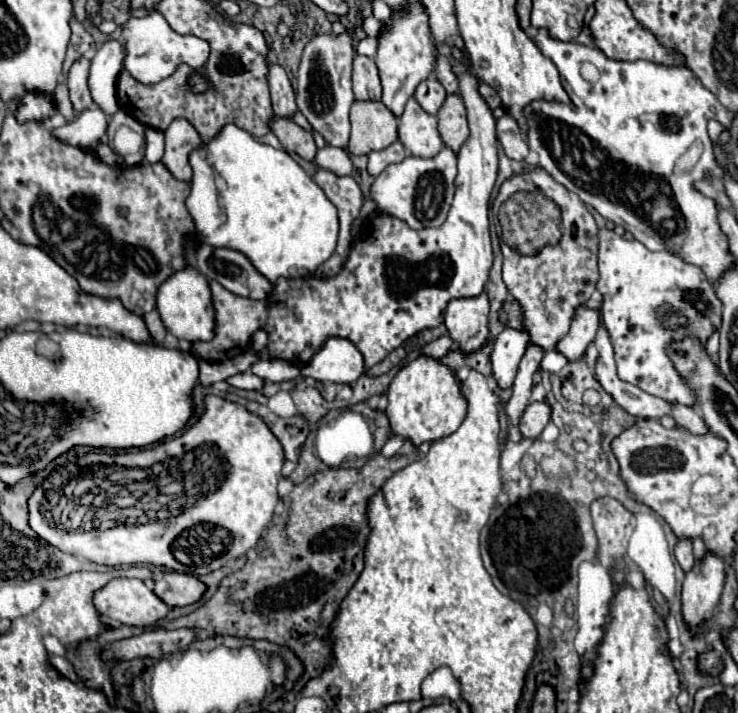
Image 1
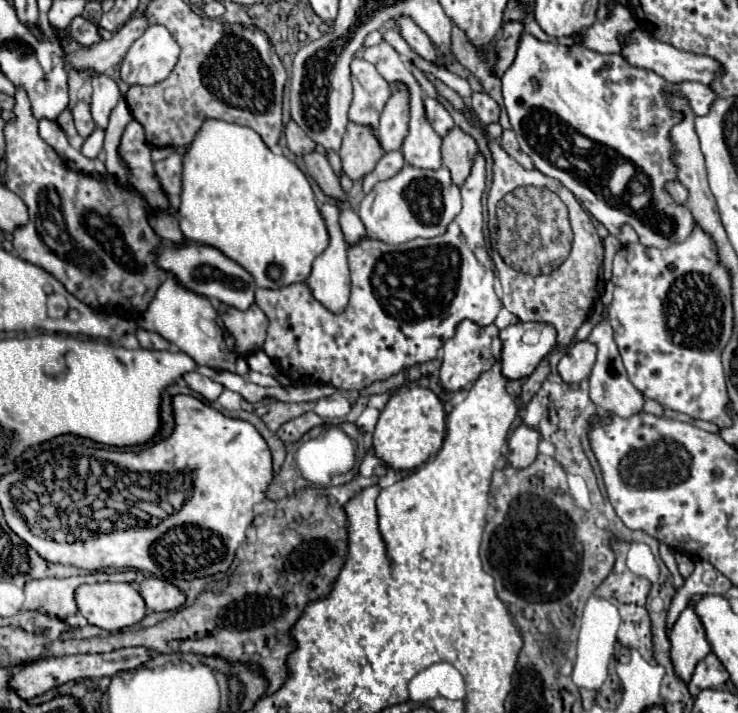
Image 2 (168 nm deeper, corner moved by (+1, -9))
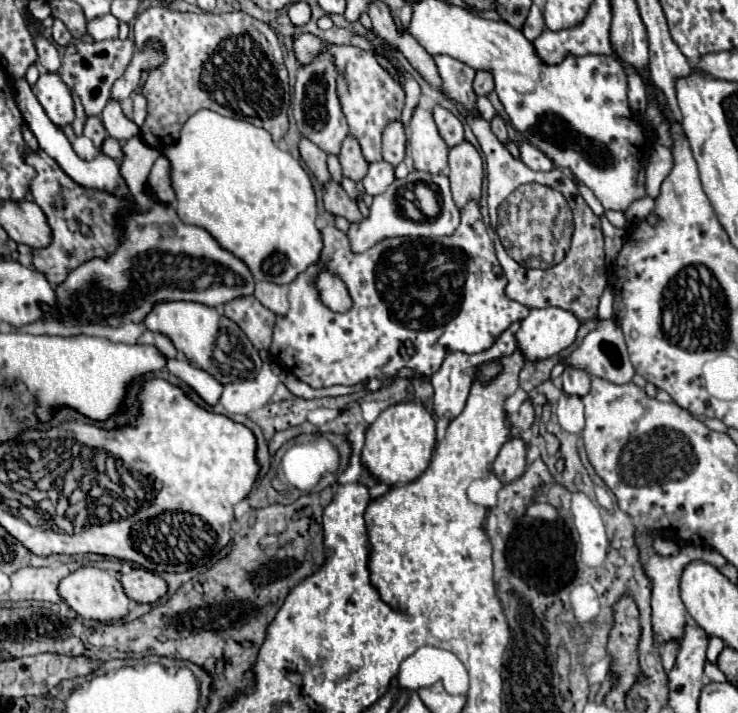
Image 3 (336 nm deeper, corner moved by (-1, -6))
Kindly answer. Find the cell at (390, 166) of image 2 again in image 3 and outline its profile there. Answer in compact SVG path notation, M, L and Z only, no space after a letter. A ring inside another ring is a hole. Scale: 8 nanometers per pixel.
M380 160L380 162L372 162L368 174L364 176L362 184L364 184L364 192L370 196L382 194L392 182L394 182L394 166Z

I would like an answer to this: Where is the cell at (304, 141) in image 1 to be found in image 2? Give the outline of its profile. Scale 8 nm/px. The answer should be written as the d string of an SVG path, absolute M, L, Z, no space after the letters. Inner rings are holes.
M320 153L304 155L304 163L306 163L306 169L308 169L308 175L318 183L318 187L324 191L326 197L332 197L332 199L342 201L342 203L348 201L344 189L340 187L336 173L332 171L332 167L330 167L330 163L324 155L320 155Z

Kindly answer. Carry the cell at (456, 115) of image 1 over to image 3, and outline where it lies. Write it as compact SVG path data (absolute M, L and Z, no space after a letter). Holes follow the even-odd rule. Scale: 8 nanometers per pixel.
M466 140L458 146L452 146L448 154L448 166L450 166L448 178L454 202L462 208L466 200L480 200L484 166L478 150Z

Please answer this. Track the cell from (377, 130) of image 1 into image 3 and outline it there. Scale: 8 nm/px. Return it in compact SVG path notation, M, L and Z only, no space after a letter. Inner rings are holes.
M350 134L346 136L346 140L342 142L342 150L338 154L340 164L342 164L342 174L354 182L362 180L368 172L368 162L362 156L362 148L358 144L358 140Z

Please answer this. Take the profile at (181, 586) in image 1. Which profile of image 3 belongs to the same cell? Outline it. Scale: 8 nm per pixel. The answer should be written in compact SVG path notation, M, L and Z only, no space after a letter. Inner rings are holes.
M144 568L128 570L120 576L120 582L124 586L126 596L140 604L154 604L168 592L168 584L158 574Z

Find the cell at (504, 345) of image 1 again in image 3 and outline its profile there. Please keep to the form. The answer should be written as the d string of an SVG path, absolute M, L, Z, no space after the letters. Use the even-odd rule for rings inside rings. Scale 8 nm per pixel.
M562 308L530 310L530 314L520 322L516 342L524 360L546 360L574 342L578 326L580 322L576 316Z

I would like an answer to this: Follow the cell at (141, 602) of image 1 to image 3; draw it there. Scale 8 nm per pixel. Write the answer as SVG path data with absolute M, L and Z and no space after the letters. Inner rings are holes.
M92 566L80 568L76 572L72 572L70 576L66 576L60 586L58 586L60 596L70 604L72 610L76 610L84 620L98 620L98 622L118 622L124 616L128 616L130 612L130 604L134 604L124 588L122 582L116 574L110 574L106 570L98 570Z

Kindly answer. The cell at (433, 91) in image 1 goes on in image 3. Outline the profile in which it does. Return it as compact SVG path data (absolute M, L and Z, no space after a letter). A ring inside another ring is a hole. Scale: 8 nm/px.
M434 106L434 122L438 126L440 136L444 138L444 142L448 146L456 146L456 144L460 144L464 140L462 122L450 110L446 110L442 106Z

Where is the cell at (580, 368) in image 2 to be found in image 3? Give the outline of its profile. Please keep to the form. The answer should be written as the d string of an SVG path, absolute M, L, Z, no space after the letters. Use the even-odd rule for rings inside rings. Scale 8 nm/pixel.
M566 366L562 372L564 380L564 394L576 394L576 396L586 396L590 390L590 374L586 370Z

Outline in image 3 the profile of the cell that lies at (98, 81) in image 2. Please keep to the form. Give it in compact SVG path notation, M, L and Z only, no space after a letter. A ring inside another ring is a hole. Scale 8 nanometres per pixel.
M114 98L108 100L108 104L106 104L106 108L102 110L100 118L102 118L102 124L104 124L106 132L108 132L112 138L116 138L116 140L128 140L130 136L138 136L136 124L130 122L130 120L124 116L124 112L122 112L122 108L120 108L120 102L114 100Z

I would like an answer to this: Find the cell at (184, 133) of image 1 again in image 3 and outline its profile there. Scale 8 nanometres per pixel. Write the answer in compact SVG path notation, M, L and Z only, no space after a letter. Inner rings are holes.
M160 156L154 162L154 168L150 172L150 190L158 202L174 204L176 194L172 188L172 166L170 166L170 160L166 156Z

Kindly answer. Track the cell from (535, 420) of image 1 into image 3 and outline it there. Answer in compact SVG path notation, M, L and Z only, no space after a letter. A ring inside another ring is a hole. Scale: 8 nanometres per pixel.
M510 438L498 452L492 472L506 484L526 470L526 456L528 456L528 446L522 438Z

